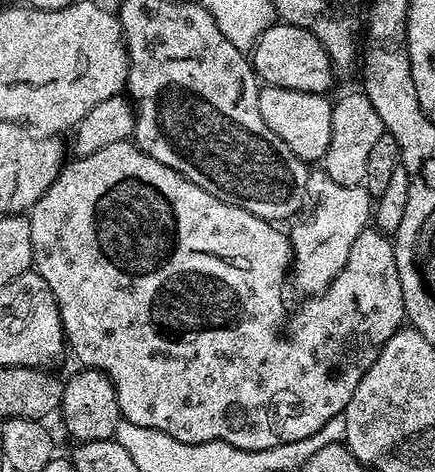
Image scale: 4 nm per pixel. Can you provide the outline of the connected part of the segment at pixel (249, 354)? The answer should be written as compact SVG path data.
M134 141L109 144L93 156L76 157L75 162L68 161L60 170L57 180L29 211L31 235L33 236L33 270L34 273L49 284L53 296L59 305L59 315L63 321L63 336L66 345L79 357L78 365L88 370L100 370L113 384L117 392L117 404L124 422L141 424L141 428L157 428L181 440L185 444L205 444L206 442L224 442L233 444L233 448L242 450L272 450L281 444L293 444L313 436L333 416L346 410L361 376L377 360L381 348L400 330L405 322L405 304L401 296L401 276L397 276L397 256L395 243L381 230L368 228L353 240L353 252L345 268L321 294L306 299L307 302L295 314L291 322L291 331L287 335L279 334L283 330L283 317L287 306L283 303L283 285L288 285L289 271L293 266L291 240L286 233L279 231L274 222L266 222L245 208L237 208L225 200L217 200L205 188L197 188L193 180L173 172L165 164L153 160L144 150L139 149Z

